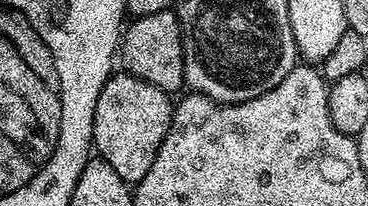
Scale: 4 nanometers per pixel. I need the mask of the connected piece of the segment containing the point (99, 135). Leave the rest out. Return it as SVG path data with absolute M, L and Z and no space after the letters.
M127 71L113 72L94 107L92 144L99 160L110 163L124 181L141 181L146 171L150 171L158 149L162 147L162 139L166 139L170 131L173 108L173 98L158 87Z

